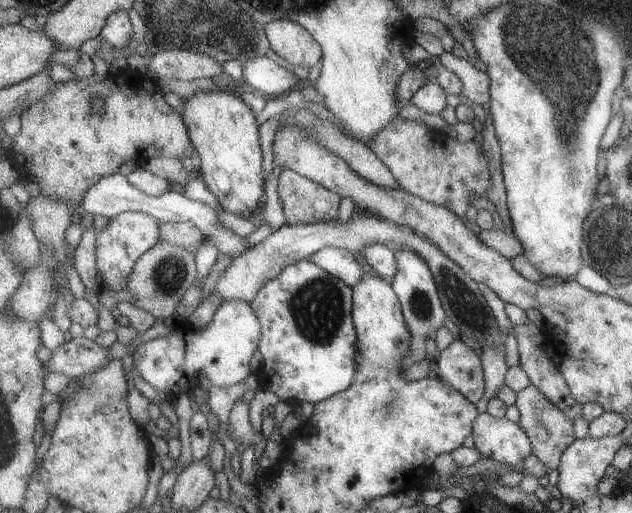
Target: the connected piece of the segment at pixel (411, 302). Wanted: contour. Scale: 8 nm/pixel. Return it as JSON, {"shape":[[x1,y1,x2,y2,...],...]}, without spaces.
{"shape":[[397,249,395,254,398,271,392,280,394,291,400,298,412,336,424,338,433,334,435,329,443,324,442,304,439,304,439,296,437,296,439,290,435,290,436,283,432,279,432,271,428,264,425,264,425,261,413,249]]}

